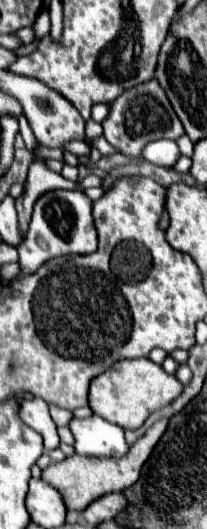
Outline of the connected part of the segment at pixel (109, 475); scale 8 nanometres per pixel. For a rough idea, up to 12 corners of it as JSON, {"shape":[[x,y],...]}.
{"shape":[[157,420],[121,458],[67,456],[43,480],[69,510],[133,486],[167,426]]}

